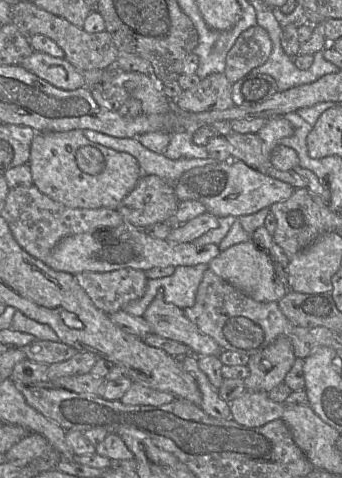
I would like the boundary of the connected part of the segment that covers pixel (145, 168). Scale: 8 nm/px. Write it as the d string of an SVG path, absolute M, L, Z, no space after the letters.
M94 130L82 131L84 136L94 143L134 156L138 160L142 174L157 175L173 186L184 172L217 163L217 160L212 158L170 159L163 153L149 150L137 138L118 138Z

